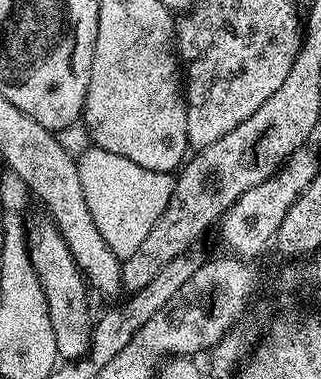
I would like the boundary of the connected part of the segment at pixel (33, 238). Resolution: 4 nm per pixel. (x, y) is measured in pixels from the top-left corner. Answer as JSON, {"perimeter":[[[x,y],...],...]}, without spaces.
{"perimeter":[[[41,214],[36,220],[26,221],[25,235],[31,253],[31,263],[34,264],[37,278],[45,291],[47,313],[52,323],[59,357],[65,362],[80,360],[89,353],[93,327],[84,275],[71,259],[65,238],[49,215]]]}

